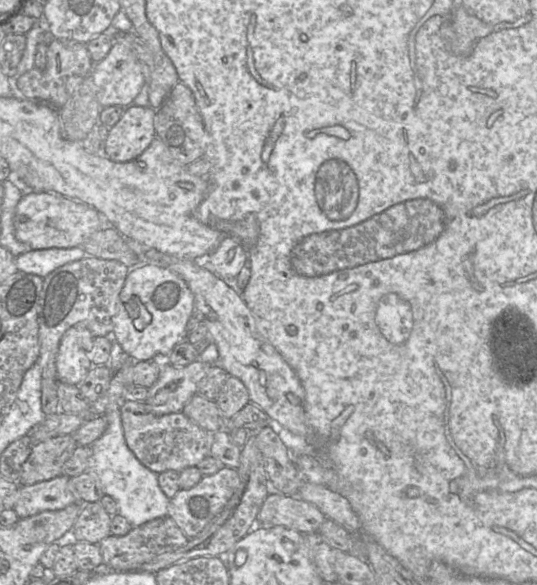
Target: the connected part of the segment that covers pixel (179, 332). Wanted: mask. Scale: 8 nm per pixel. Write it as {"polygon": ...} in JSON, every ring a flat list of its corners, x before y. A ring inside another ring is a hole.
{"polygon":[[148,264,129,271,119,295,119,308,113,317,113,333,122,350,136,361,166,359,174,346,186,340,186,324,194,310,194,297,186,283,168,269]]}

